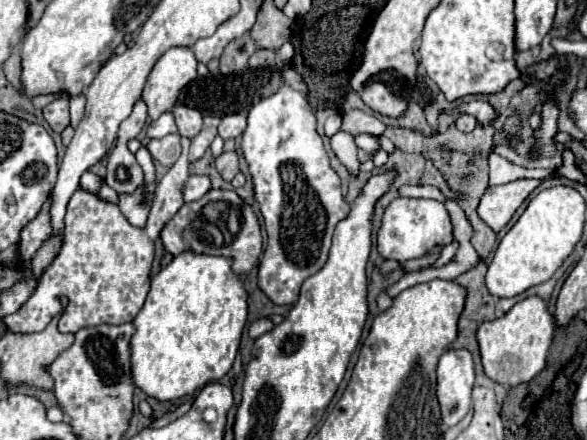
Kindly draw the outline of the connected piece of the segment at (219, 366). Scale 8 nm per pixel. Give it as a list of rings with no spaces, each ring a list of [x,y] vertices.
[[[185,251],[185,253],[177,255],[177,257],[173,257],[173,261],[167,267],[163,267],[151,279],[147,301],[145,301],[143,309],[139,311],[139,315],[133,321],[133,325],[137,329],[133,333],[133,337],[131,337],[131,379],[133,379],[133,385],[139,387],[147,397],[153,397],[157,401],[175,401],[175,399],[181,399],[185,395],[195,393],[197,389],[205,387],[207,383],[219,381],[231,369],[231,365],[235,361],[245,321],[247,321],[247,293],[243,289],[243,281],[231,271],[231,259],[227,259],[227,257],[215,257],[215,255],[197,255],[197,253],[191,253],[191,251]]]

